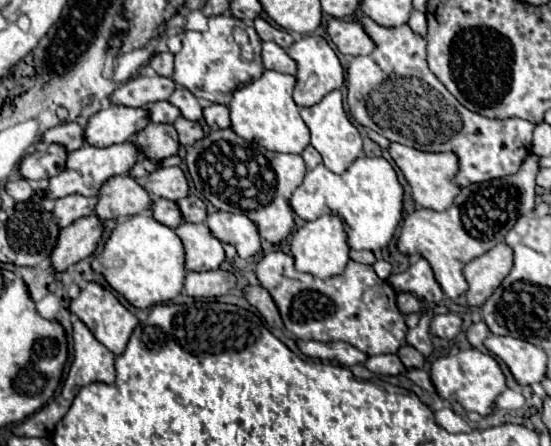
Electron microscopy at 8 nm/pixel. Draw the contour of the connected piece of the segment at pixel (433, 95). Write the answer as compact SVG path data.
M367 16L361 18L361 24L373 38L375 50L369 56L353 58L347 68L347 102L359 124L383 134L391 142L413 146L425 152L455 152L459 156L459 174L455 176L459 186L501 178L519 170L523 158L531 150L531 134L535 128L531 122L521 118L485 118L459 104L455 96L435 78L435 74L431 74L425 60L425 38L415 36L407 24L385 28Z

